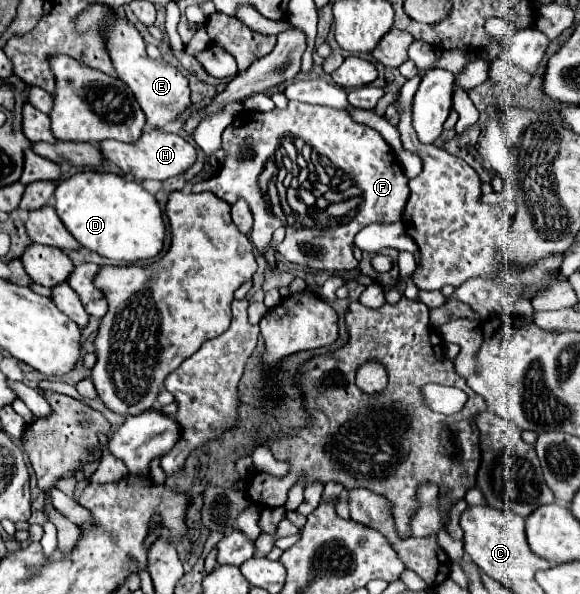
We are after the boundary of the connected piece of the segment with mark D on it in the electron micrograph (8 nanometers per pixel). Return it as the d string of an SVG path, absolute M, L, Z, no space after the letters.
M89 170L79 172L57 184L55 210L65 228L83 248L93 250L109 260L135 264L139 260L155 258L163 250L165 222L157 198L139 182L133 182L125 176Z

